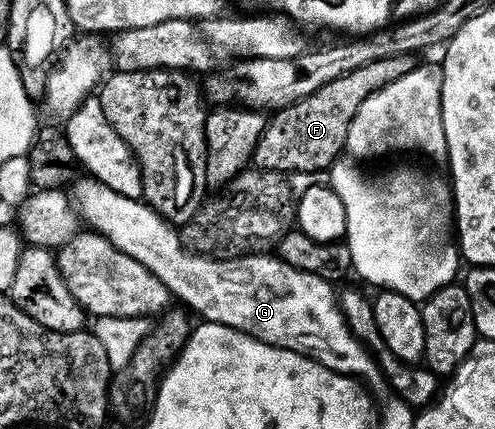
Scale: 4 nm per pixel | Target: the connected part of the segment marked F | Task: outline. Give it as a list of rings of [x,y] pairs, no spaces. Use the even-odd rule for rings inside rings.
[[[411,53],[376,58],[376,62],[359,66],[357,70],[352,70],[352,74],[340,74],[340,78],[328,82],[328,86],[320,86],[320,90],[308,94],[302,100],[277,109],[267,119],[260,142],[256,142],[253,167],[283,174],[327,171],[337,161],[334,159],[343,155],[348,126],[352,118],[356,118],[356,110],[360,110],[364,98],[396,82],[396,78],[404,78],[404,74],[408,74],[414,67],[416,60]]]

